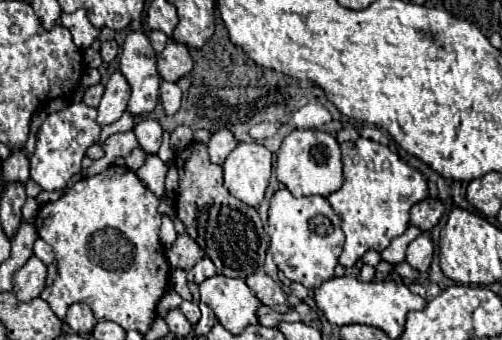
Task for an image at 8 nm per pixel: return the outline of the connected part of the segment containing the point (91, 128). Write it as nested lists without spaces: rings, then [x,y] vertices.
[[[71,103],[65,109],[51,113],[45,123],[41,123],[37,133],[37,147],[31,157],[31,179],[39,183],[45,191],[59,191],[67,185],[73,173],[81,171],[81,159],[87,149],[99,141],[101,125],[97,123],[97,109],[81,103]]]

